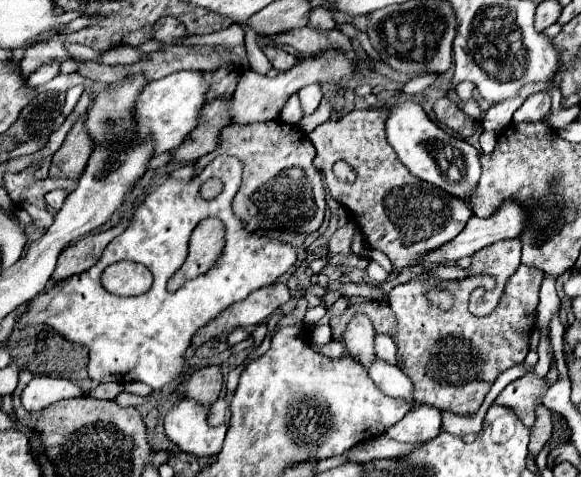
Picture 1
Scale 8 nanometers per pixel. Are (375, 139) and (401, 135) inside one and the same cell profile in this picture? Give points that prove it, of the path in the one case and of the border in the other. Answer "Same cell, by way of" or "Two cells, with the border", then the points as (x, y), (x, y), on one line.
Two cells, with the border (381, 106), (386, 110), (385, 133), (389, 145), (393, 147), (397, 157), (415, 177), (429, 183)

